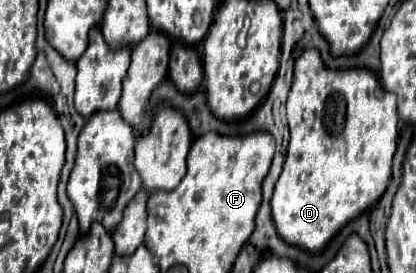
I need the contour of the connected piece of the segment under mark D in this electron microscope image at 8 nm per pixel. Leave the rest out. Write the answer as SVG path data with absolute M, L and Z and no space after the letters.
M309 49L305 51L293 69L293 85L287 97L287 119L289 119L289 131L291 131L291 139L289 139L289 149L285 155L285 167L281 177L275 183L275 191L271 197L271 213L273 213L273 223L277 227L277 233L283 241L291 243L291 245L299 245L307 251L321 251L327 241L343 227L347 225L351 219L359 217L361 213L365 213L367 209L371 209L379 197L383 195L383 191L387 189L389 177L391 177L391 159L397 147L397 137L399 137L399 117L397 117L397 103L393 99L393 93L387 93L385 87L379 83L379 79L365 67L351 67L351 69L327 69L321 53L317 49Z

